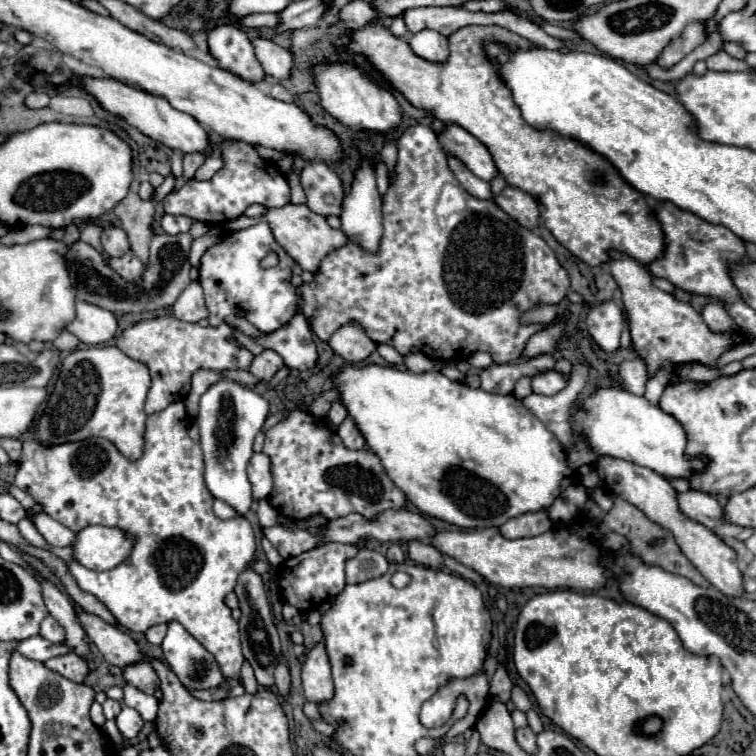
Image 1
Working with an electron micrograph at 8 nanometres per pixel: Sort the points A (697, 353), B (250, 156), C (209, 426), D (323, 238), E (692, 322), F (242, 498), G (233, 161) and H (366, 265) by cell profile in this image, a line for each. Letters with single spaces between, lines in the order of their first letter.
A E
B G
C F
D
H

